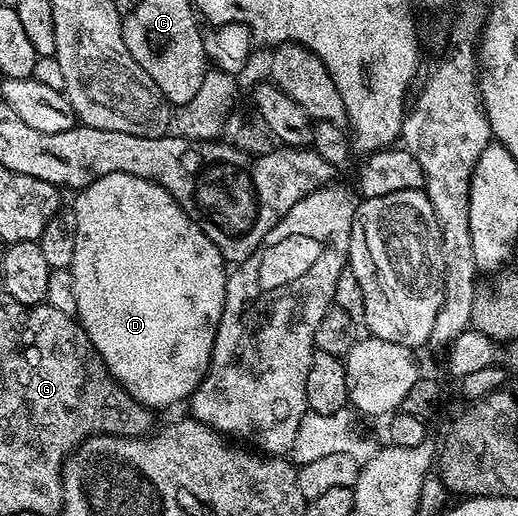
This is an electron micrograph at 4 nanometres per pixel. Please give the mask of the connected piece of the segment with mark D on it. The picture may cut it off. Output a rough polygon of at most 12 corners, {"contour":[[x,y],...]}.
{"contour":[[151,180],[74,200],[77,321],[151,410],[210,368],[228,261]]}

